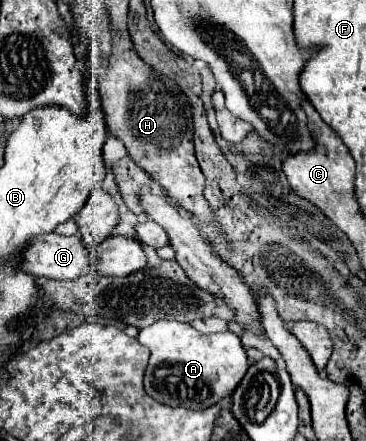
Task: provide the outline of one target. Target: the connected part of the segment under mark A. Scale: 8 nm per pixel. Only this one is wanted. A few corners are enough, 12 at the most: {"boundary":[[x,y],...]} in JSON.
{"boundary":[[164,320],[140,330],[144,388],[210,408],[248,370],[240,338]]}

